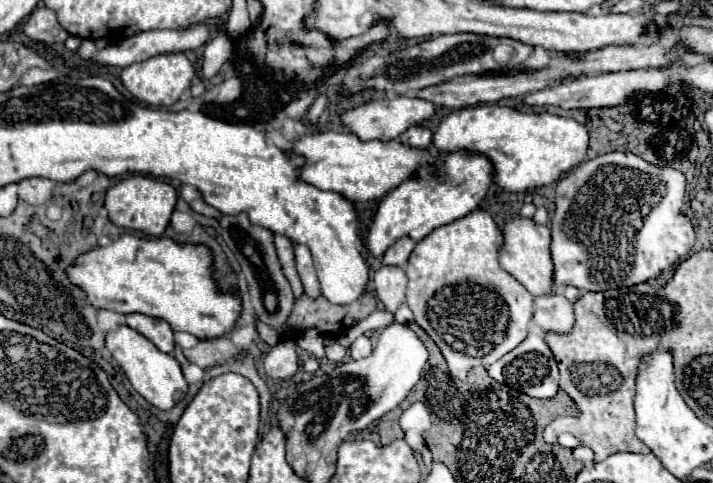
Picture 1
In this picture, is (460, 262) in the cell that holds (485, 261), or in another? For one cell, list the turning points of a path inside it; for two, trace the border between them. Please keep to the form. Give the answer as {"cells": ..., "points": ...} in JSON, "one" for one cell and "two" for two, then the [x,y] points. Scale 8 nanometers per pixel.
{"cells":"one","points":[[472,262]]}

